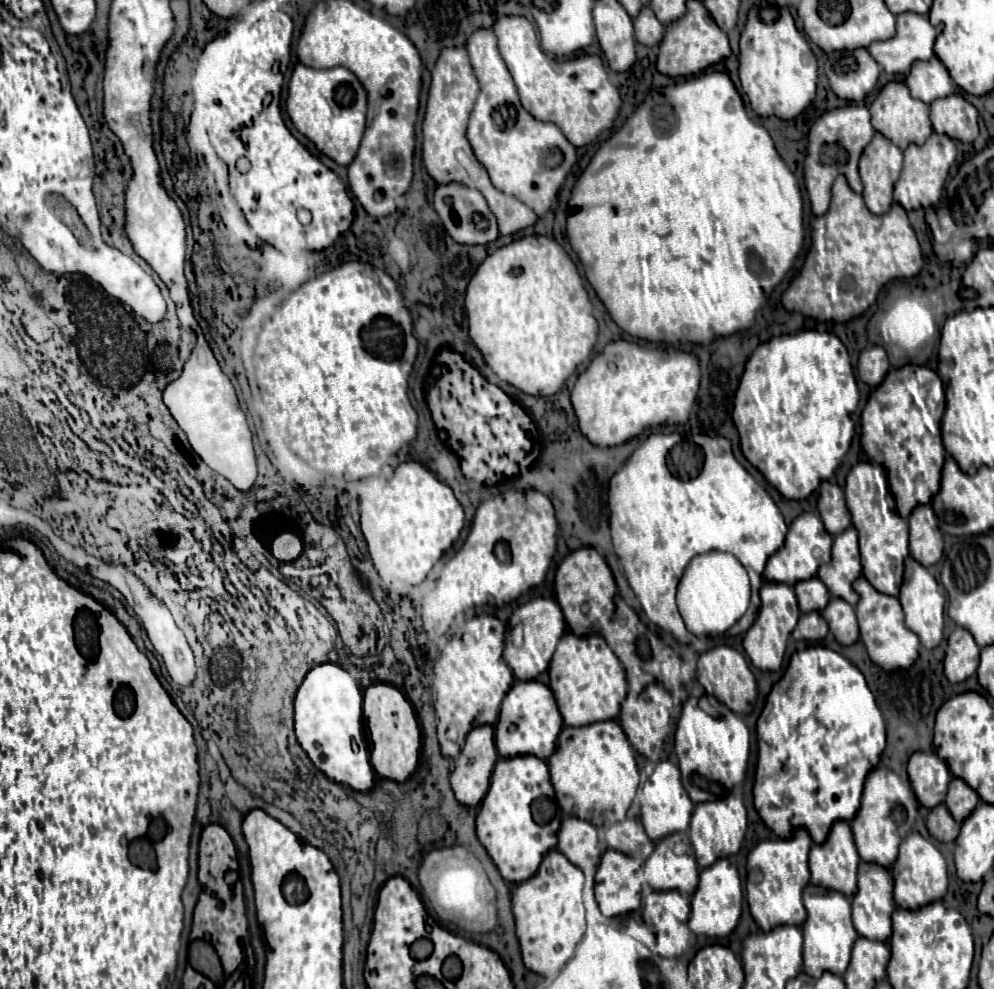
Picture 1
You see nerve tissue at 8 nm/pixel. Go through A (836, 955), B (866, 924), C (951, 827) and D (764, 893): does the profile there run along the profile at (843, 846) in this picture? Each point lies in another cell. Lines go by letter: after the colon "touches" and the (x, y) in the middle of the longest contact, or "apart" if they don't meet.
A: touches (832, 889)
B: touches (857, 880)
C: apart
D: touches (808, 864)

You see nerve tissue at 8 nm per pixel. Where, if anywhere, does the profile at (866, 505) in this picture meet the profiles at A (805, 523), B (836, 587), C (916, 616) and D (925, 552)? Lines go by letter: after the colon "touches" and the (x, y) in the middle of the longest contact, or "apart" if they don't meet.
A: apart
B: touches (858, 549)
C: touches (903, 576)
D: touches (908, 536)

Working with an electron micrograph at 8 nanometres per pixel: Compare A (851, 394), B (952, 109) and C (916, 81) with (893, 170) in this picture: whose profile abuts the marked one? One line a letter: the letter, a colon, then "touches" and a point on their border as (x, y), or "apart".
A: apart
B: apart
C: apart

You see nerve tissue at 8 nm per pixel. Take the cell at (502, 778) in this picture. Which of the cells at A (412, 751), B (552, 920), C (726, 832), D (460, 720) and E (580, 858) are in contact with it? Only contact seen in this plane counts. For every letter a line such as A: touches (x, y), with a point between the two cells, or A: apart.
A: apart
B: touches (537, 869)
C: apart
D: apart
E: touches (557, 835)

